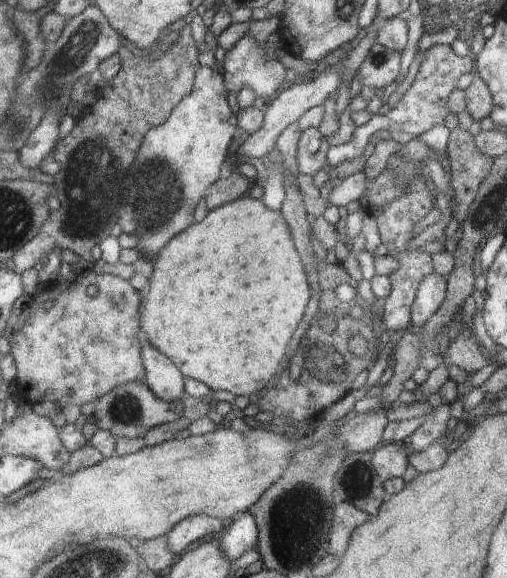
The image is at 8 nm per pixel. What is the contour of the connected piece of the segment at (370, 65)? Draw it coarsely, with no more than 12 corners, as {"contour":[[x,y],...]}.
{"contour":[[375,43],[357,71],[361,87],[388,87],[402,51]]}

